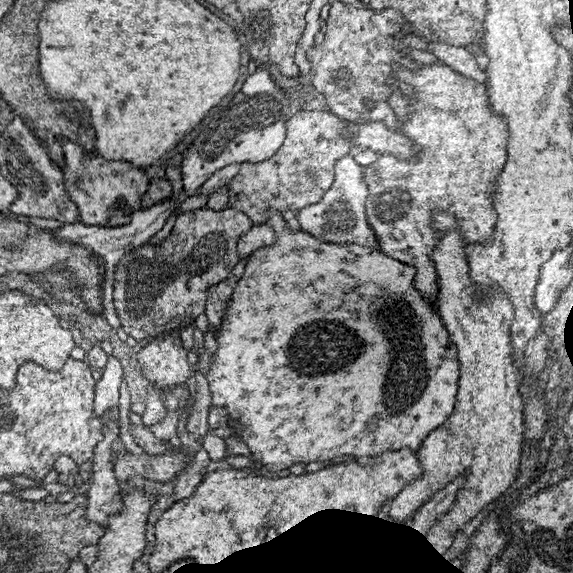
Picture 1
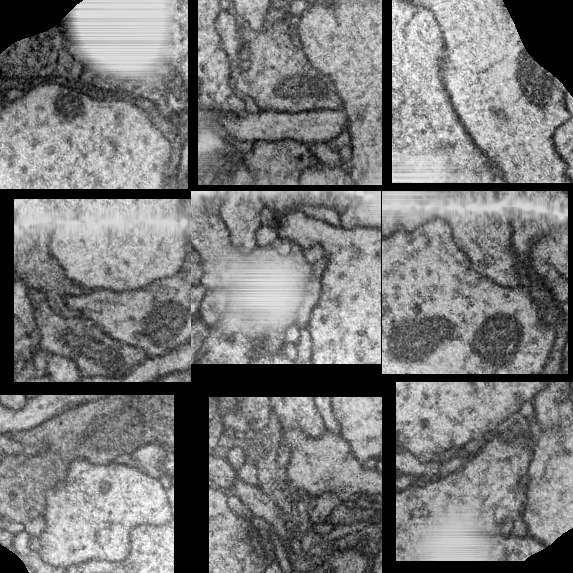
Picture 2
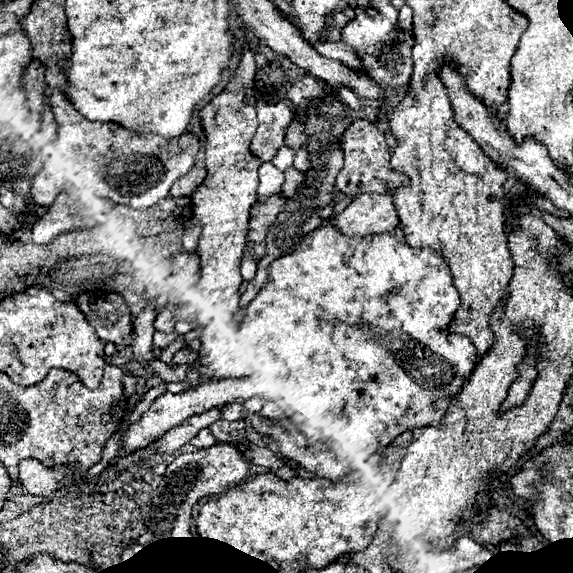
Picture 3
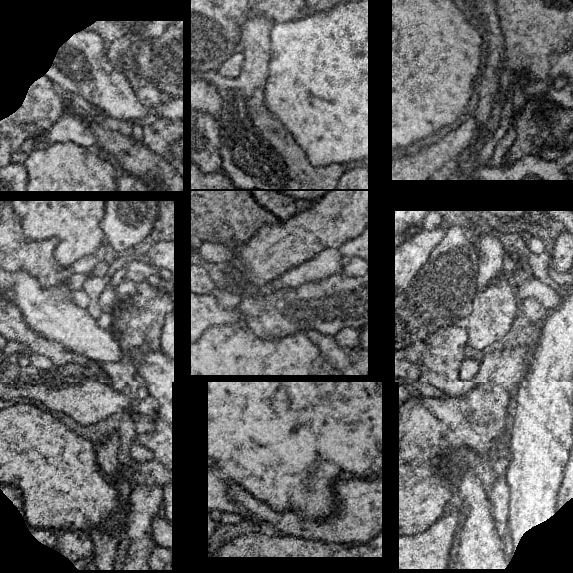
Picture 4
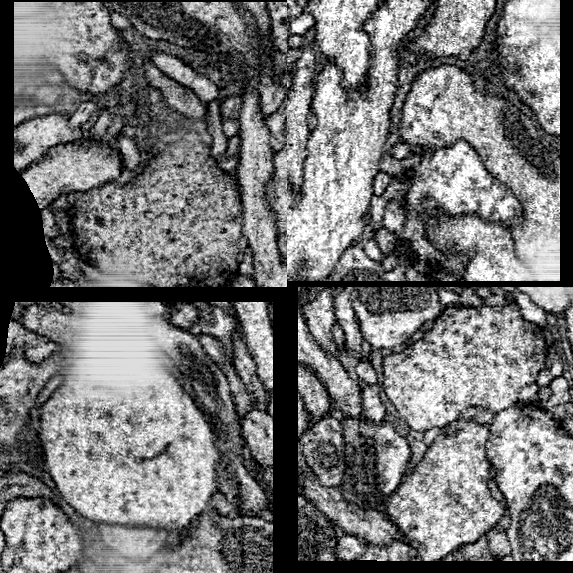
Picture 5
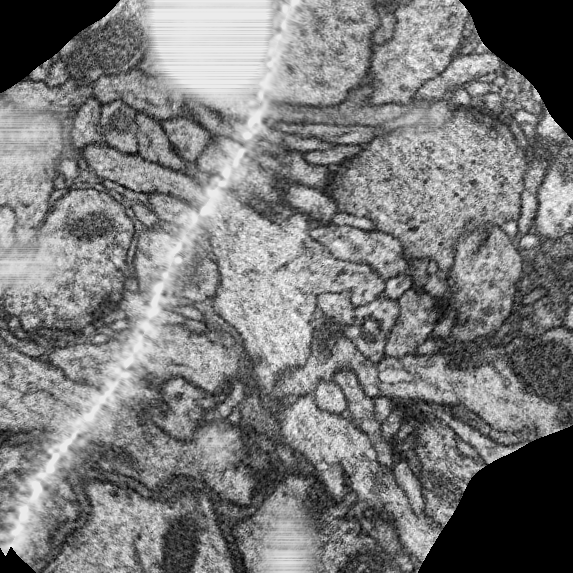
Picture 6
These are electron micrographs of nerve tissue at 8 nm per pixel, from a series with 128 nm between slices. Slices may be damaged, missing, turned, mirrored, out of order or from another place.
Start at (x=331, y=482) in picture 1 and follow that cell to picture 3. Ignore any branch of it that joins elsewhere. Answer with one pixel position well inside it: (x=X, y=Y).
(x=302, y=524)

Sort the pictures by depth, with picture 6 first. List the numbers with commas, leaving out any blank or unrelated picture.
6, 5, 4, 3, 2, 1

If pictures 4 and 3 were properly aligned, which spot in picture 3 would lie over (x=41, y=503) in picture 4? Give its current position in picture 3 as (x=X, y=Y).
(x=286, y=560)

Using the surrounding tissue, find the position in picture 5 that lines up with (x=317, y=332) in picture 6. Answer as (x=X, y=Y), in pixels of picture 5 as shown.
(x=301, y=159)

